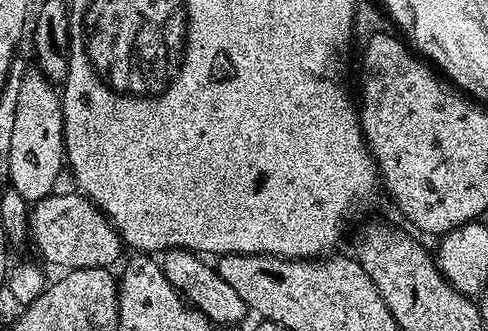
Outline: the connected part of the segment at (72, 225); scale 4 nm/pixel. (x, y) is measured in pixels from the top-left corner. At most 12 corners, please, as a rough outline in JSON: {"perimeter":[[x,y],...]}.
{"perimeter":[[76,191],[36,201],[32,247],[49,264],[109,268],[121,236]]}

